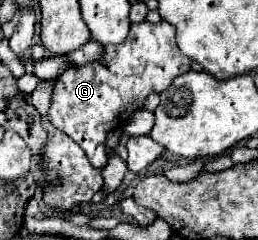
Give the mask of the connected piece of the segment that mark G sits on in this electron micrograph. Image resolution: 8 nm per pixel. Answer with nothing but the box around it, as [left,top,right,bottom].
[49,21,191,167]

